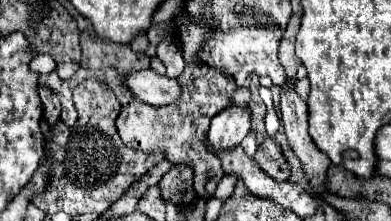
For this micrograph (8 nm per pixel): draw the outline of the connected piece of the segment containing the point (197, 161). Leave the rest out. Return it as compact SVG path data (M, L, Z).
M186 23L180 27L180 39L182 39L182 51L184 57L190 57L186 61L184 73L178 77L182 85L182 97L164 107L152 107L146 105L138 99L122 107L116 129L122 139L122 143L130 149L138 149L144 153L152 151L164 151L168 161L172 163L182 163L194 169L194 179L196 179L196 191L198 197L208 199L212 197L212 191L216 189L218 181L224 177L224 171L220 167L220 159L206 151L204 147L204 135L210 127L212 115L222 111L228 105L250 105L250 91L240 89L234 85L234 79L228 79L228 75L220 75L220 71L208 71L208 67L196 67L196 51L200 49L200 43L204 41L204 27L196 27L194 23Z

